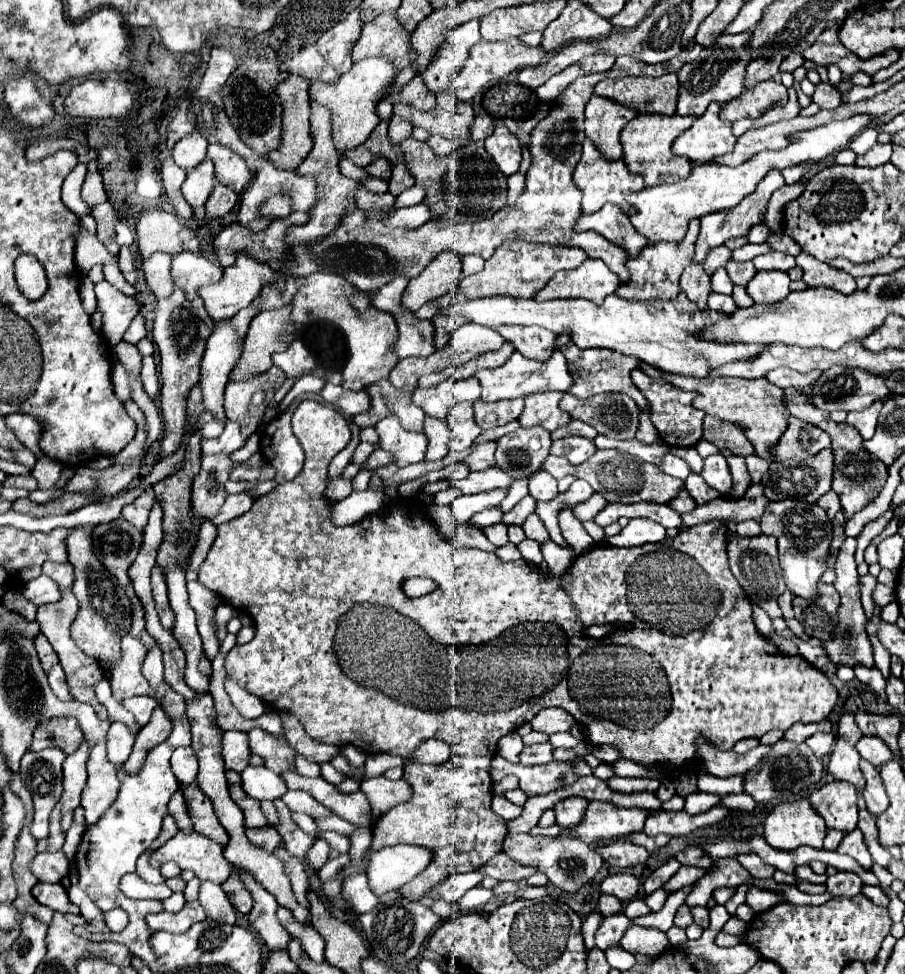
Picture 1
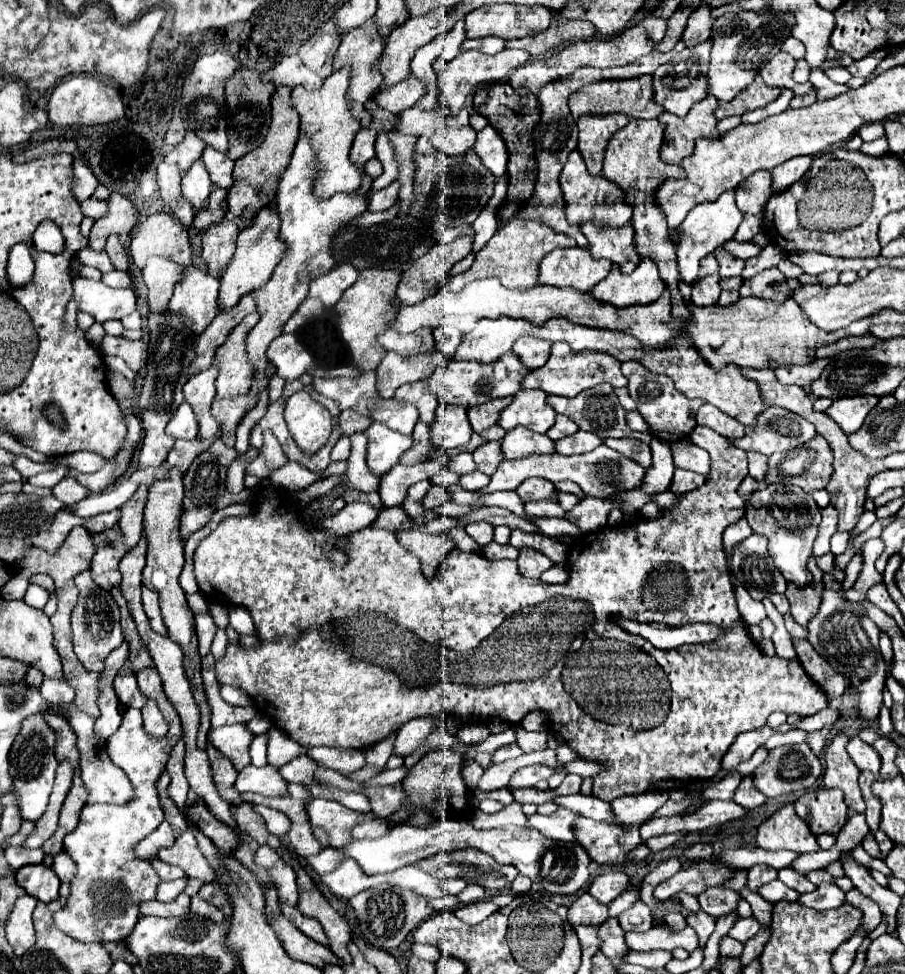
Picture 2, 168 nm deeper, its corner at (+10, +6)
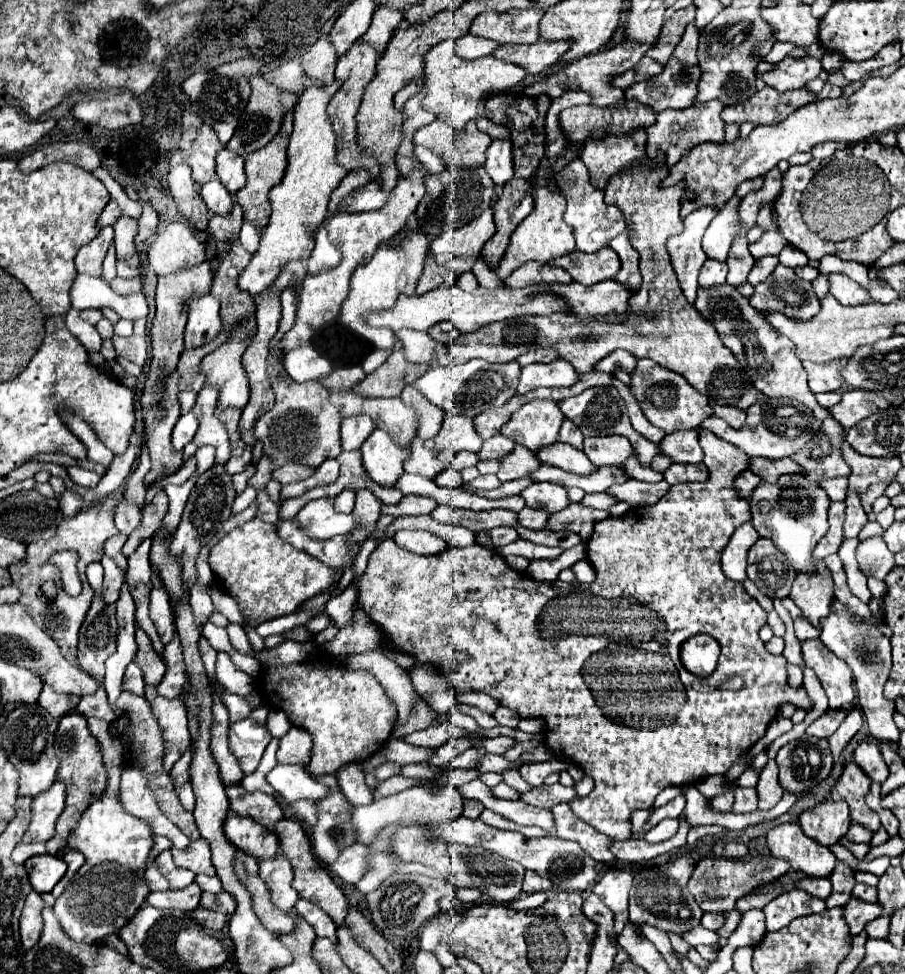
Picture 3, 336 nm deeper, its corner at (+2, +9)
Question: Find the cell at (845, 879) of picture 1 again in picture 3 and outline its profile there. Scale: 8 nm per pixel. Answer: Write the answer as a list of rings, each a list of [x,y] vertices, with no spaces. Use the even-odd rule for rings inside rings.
[[[801,890],[785,892],[785,894],[777,896],[775,900],[771,900],[763,910],[767,932],[781,930],[793,918],[821,914],[823,910],[825,910],[825,900],[821,900],[821,898],[813,898]]]

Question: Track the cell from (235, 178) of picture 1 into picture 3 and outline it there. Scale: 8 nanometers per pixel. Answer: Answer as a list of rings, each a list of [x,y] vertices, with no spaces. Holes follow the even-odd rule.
[[[223,148],[217,154],[217,176],[221,180],[221,184],[235,194],[239,188],[245,186],[245,170],[243,170],[243,158],[235,152],[229,152],[227,148]]]

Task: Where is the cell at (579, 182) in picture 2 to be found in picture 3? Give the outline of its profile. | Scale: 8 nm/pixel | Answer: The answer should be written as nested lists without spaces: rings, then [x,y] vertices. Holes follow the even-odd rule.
[[[575,158],[573,162],[569,162],[567,166],[563,166],[557,174],[555,174],[557,186],[561,190],[561,194],[567,200],[567,210],[565,210],[565,222],[569,226],[573,226],[575,230],[575,238],[577,238],[577,250],[583,252],[597,252],[601,248],[605,248],[609,244],[611,238],[615,238],[621,232],[627,232],[627,222],[625,216],[621,214],[621,210],[617,210],[617,206],[609,206],[603,202],[603,190],[597,190],[591,182],[589,182],[589,170],[585,170],[585,164]]]

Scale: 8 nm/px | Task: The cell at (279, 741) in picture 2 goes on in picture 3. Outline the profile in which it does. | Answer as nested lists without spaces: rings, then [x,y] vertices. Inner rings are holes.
[[[311,774],[311,778],[317,778],[317,782],[321,782],[323,786],[329,788],[329,794],[321,800],[317,800],[317,824],[313,826],[313,834],[311,834],[311,842],[313,842],[313,852],[317,854],[317,858],[325,864],[333,862],[339,854],[341,848],[349,846],[355,842],[355,830],[353,830],[353,824],[349,820],[349,812],[351,812],[351,806],[347,804],[347,800],[343,798],[343,794],[339,792],[339,786],[337,786],[337,780],[335,776],[315,776]]]

